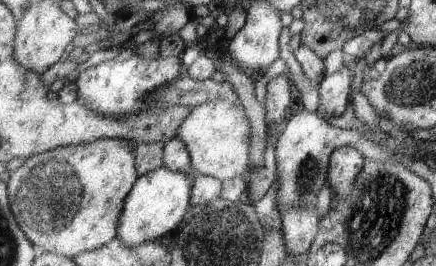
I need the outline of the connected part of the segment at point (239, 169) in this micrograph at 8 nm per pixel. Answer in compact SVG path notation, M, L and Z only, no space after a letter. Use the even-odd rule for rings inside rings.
M213 100L197 106L178 129L178 138L187 146L195 173L221 181L247 177L250 160L252 127L245 108L228 101Z

